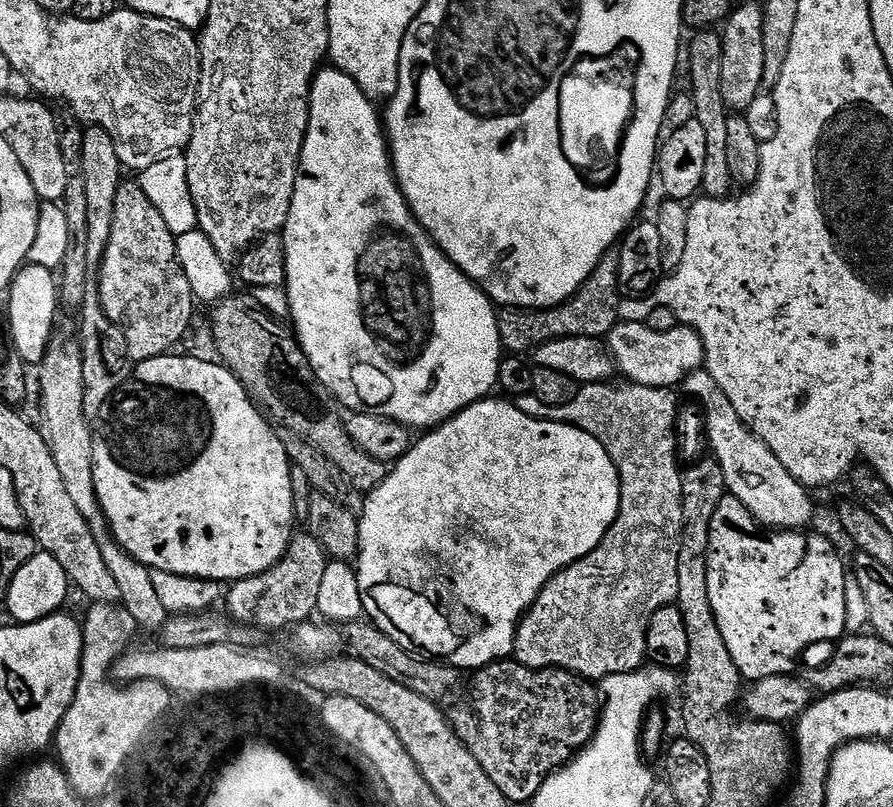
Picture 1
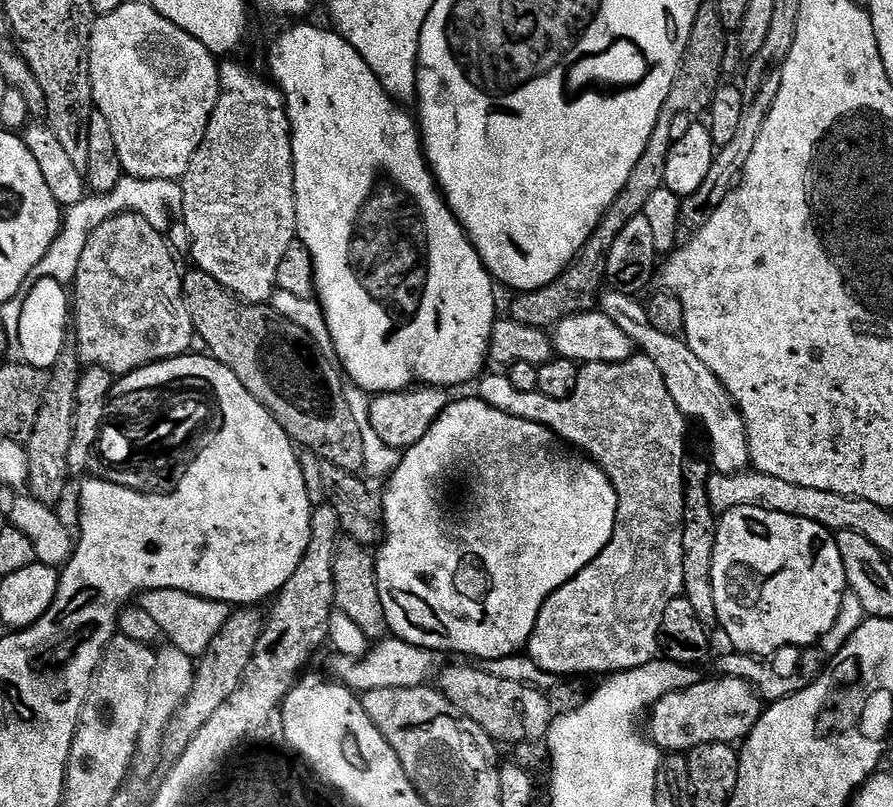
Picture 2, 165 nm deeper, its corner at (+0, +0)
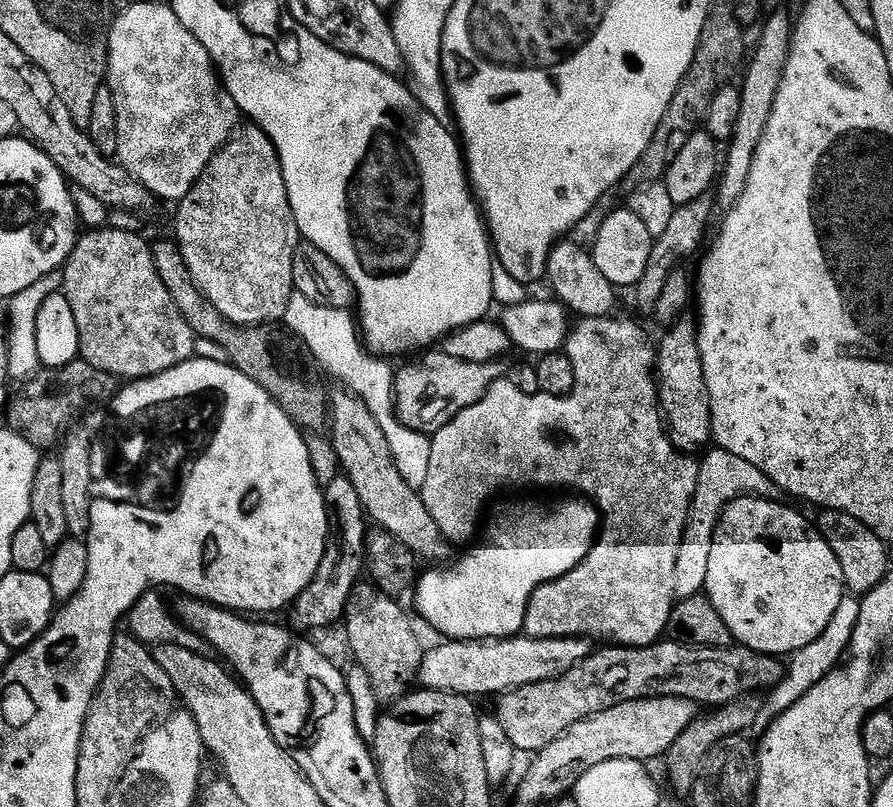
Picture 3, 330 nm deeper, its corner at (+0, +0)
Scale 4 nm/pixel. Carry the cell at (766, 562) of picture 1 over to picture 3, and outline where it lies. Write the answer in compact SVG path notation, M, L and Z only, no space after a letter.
M742 496L724 509L710 546L704 592L714 610L722 614L722 622L726 622L737 645L762 655L788 658L802 650L802 646L810 646L830 626L830 618L841 611L846 589L834 550L819 534L810 531L809 521L807 524L794 509L783 508L776 502L772 498Z

